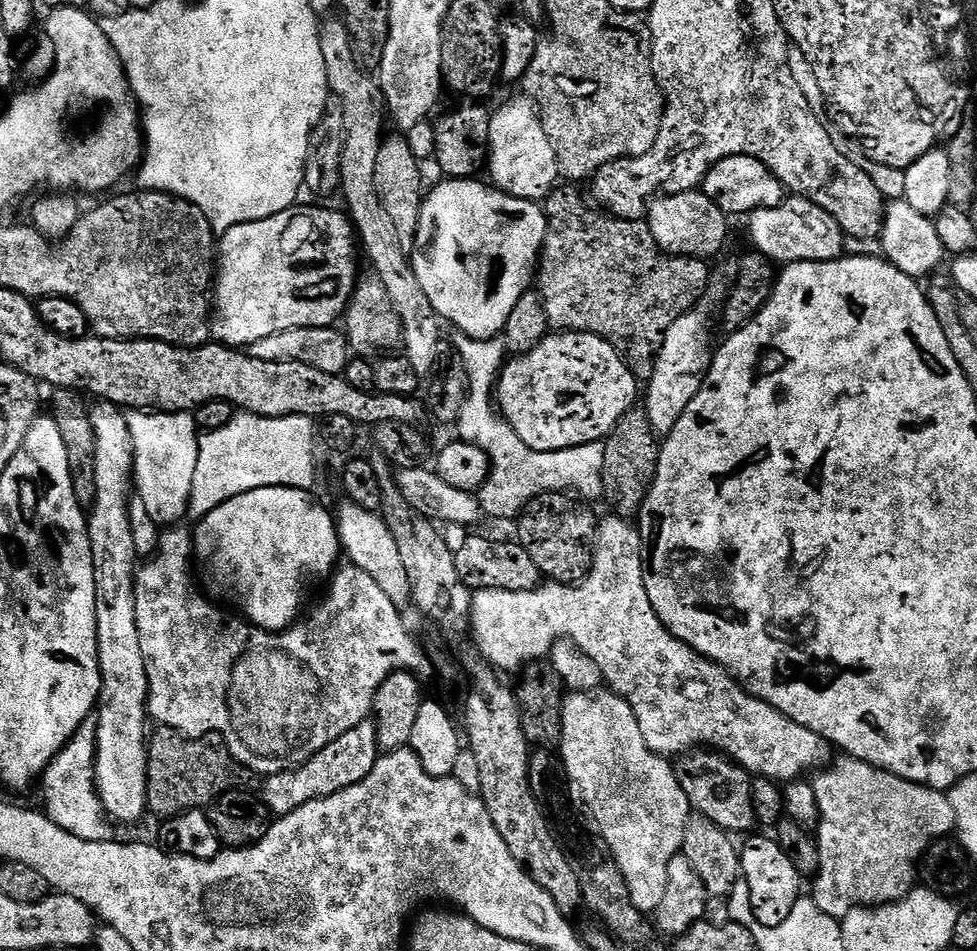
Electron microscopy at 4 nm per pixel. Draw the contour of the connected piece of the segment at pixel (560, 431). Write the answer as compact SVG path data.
M560 332L545 336L534 350L517 355L504 364L494 389L494 403L514 434L518 434L530 450L557 452L607 440L609 434L620 427L624 417L633 411L636 387L636 376L610 342L589 332Z

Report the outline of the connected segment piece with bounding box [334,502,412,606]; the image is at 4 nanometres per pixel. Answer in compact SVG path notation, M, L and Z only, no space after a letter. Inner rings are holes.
M347 502L341 503L340 513L335 513L336 531L340 534L340 546L345 557L349 556L351 567L358 570L366 570L378 586L382 586L386 598L397 606L409 603L412 591L410 582L406 578L406 566L402 566L402 557L398 555L398 545L394 543L394 534L386 526L384 517L362 510L362 506L354 506Z

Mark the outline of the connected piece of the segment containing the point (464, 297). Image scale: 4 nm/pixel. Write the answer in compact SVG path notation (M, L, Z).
M444 178L441 184L432 193L423 197L420 205L420 221L418 222L418 234L416 243L410 249L410 259L414 274L418 274L418 283L422 290L426 290L426 298L430 298L430 306L434 306L436 315L441 321L453 324L457 333L464 333L471 339L486 340L492 337L499 337L506 326L506 318L510 318L510 310L518 306L518 298L522 298L524 292L529 291L531 282L534 280L534 273L538 268L538 261L544 247L546 238L546 226L548 219L544 217L544 209L539 203L523 200L517 196L508 196L505 192L489 186L487 183L479 184L476 178Z

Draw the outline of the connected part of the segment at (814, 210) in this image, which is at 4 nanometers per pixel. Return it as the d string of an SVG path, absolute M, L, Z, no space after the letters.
M789 195L773 208L754 209L747 214L746 221L748 236L752 239L751 247L780 266L839 260L846 252L846 237L838 222L834 222L826 210L814 206L814 202L801 196Z

